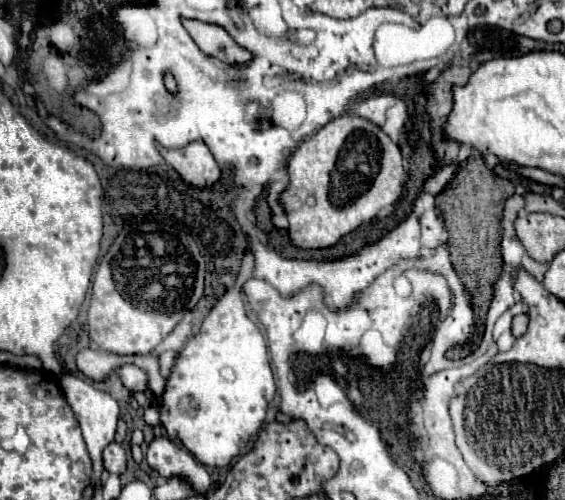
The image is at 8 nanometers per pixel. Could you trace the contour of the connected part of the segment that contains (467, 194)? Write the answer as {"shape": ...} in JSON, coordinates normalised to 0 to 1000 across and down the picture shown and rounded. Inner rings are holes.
{"shape":[[[832,312],[821,328],[814,328],[811,348],[793,368],[793,376],[772,392],[772,416],[786,436],[786,452],[796,468],[796,520],[814,552],[821,580],[832,592],[832,608],[839,620],[846,664],[857,656],[860,624],[871,600],[874,564],[888,540],[888,508],[885,508],[885,480],[888,480],[888,416],[899,392],[910,388],[910,368],[899,360],[881,356],[857,332],[850,312]]]}

